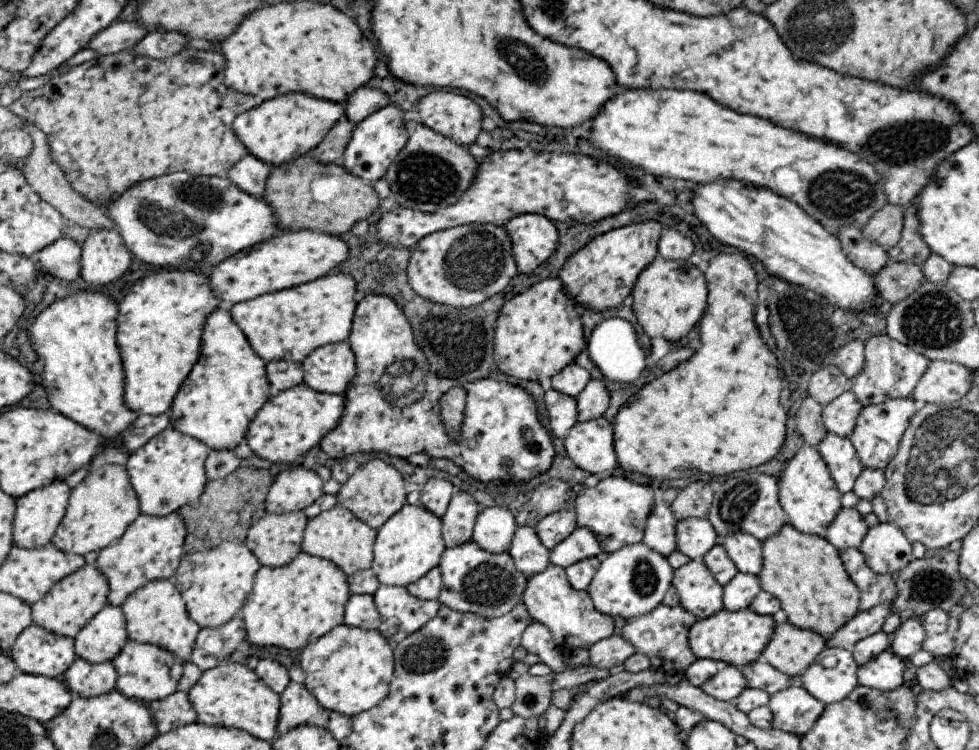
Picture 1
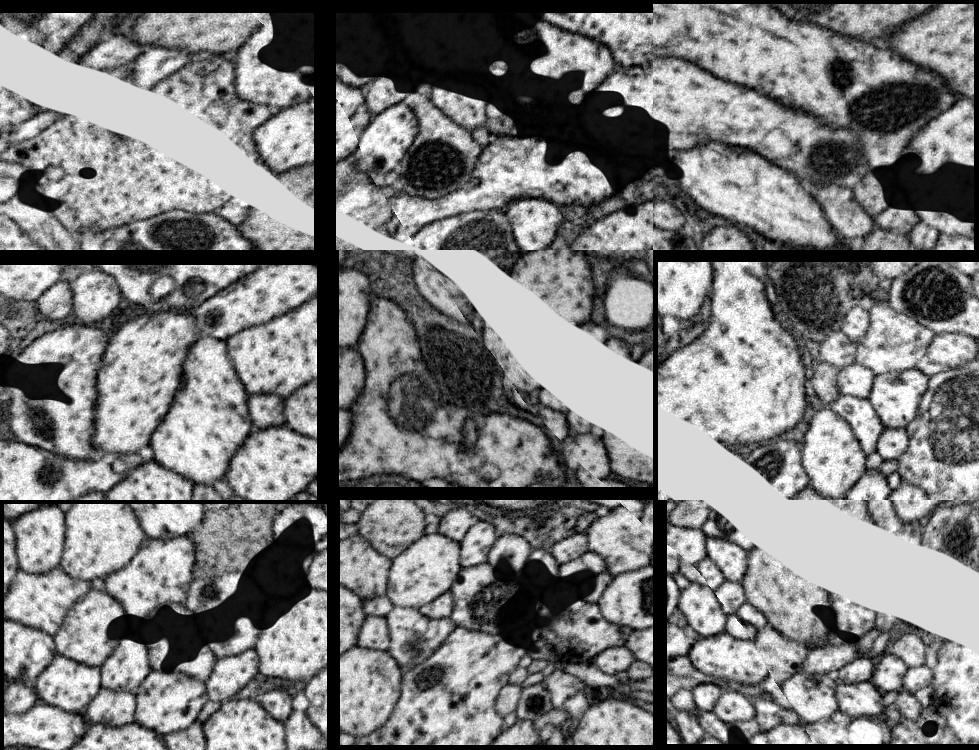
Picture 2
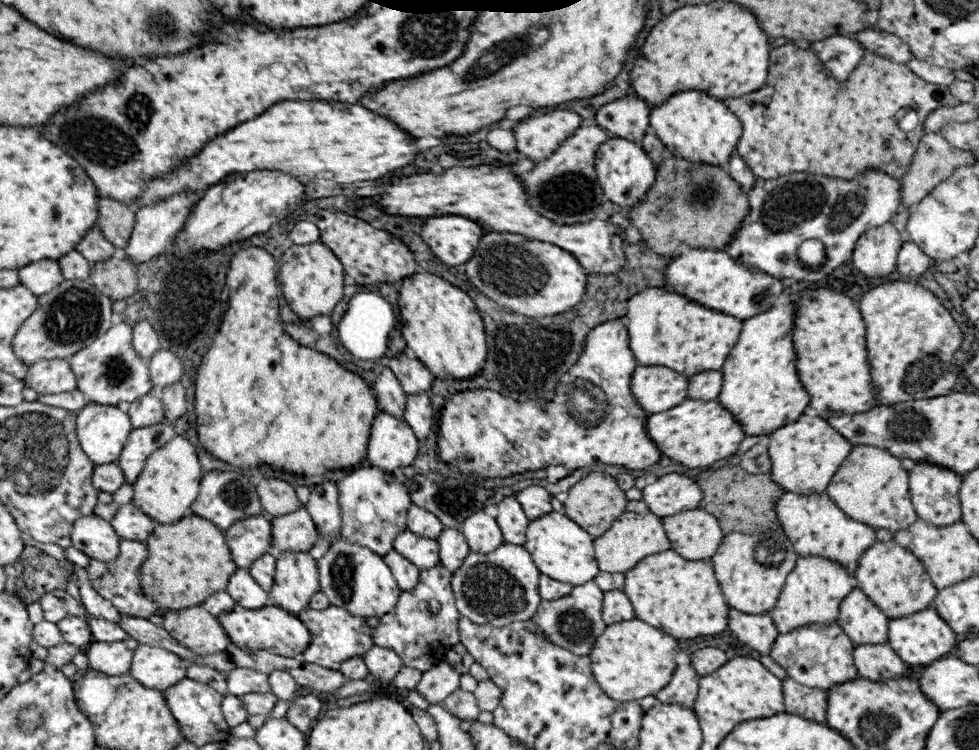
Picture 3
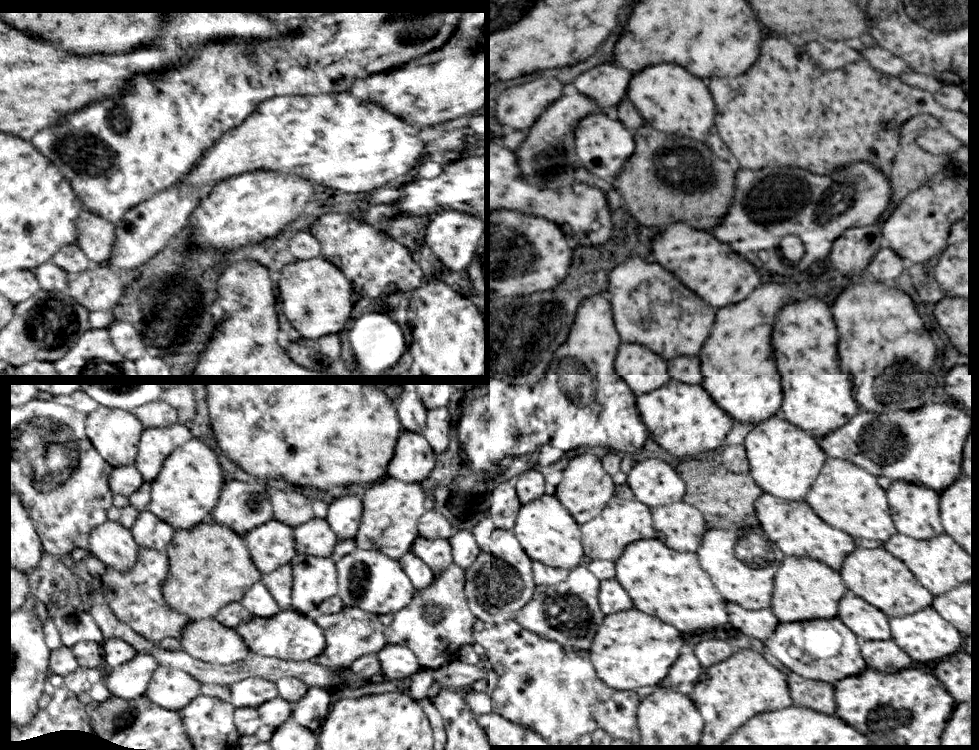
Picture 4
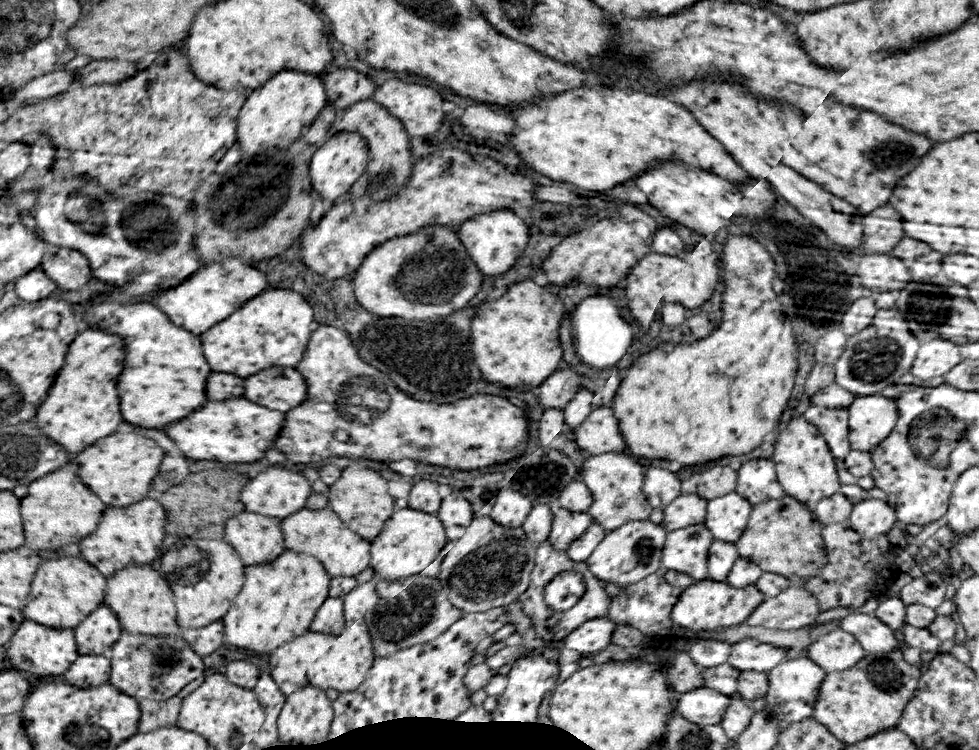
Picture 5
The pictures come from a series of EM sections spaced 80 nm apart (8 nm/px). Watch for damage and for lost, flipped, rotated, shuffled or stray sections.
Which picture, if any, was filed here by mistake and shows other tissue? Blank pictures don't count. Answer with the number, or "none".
none

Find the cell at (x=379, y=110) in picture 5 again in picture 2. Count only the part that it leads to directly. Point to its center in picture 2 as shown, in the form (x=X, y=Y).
(x=442, y=159)

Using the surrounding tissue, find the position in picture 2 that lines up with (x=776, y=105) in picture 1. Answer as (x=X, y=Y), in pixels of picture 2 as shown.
(x=768, y=70)

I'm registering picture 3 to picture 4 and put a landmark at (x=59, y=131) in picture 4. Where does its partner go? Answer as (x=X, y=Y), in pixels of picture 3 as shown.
(x=79, y=120)

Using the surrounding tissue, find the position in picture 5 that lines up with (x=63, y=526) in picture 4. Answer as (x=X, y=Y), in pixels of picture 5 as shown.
(x=926, y=504)

